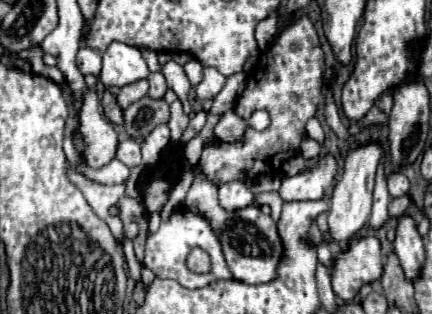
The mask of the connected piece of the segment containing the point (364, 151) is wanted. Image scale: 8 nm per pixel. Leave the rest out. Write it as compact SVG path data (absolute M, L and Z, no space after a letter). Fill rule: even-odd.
M370 141L370 143L364 143L360 147L350 149L348 155L346 155L346 159L344 159L344 173L342 173L340 181L336 183L336 187L334 187L334 195L330 199L330 213L328 213L330 235L332 235L332 239L336 243L340 243L342 249L346 249L346 245L352 241L352 237L368 221L370 207L372 207L374 175L376 175L376 167L378 167L380 155L382 155L380 143Z

